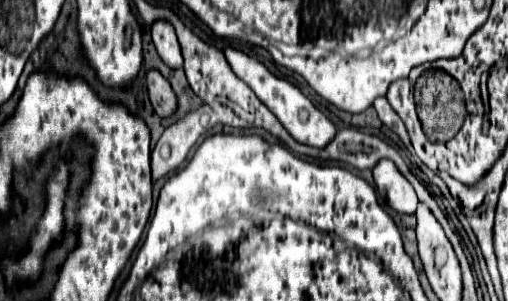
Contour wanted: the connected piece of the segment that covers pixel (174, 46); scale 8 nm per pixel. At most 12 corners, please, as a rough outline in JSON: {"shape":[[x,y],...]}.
{"shape":[[170,21],[152,25],[152,41],[160,59],[182,67],[180,43]]}

